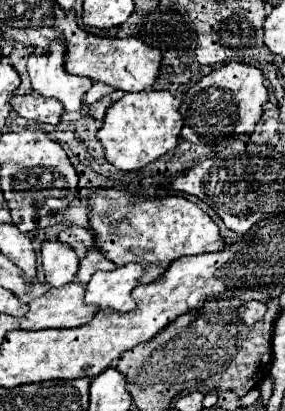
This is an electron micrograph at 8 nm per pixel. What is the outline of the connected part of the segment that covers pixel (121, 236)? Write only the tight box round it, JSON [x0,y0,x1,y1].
[91,188,223,284]

